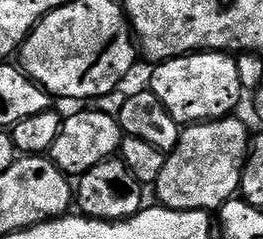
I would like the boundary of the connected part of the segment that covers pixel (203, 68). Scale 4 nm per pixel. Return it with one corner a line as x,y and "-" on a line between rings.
188,53
185,57
158,62
154,67
150,92
161,99
165,111
169,111
181,127
221,121
232,116
239,100
245,96
241,75
237,75
237,60
225,53

